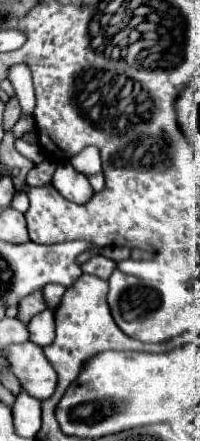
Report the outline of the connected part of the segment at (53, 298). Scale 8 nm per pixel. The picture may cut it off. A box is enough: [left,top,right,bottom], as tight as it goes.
[43,284,65,308]

